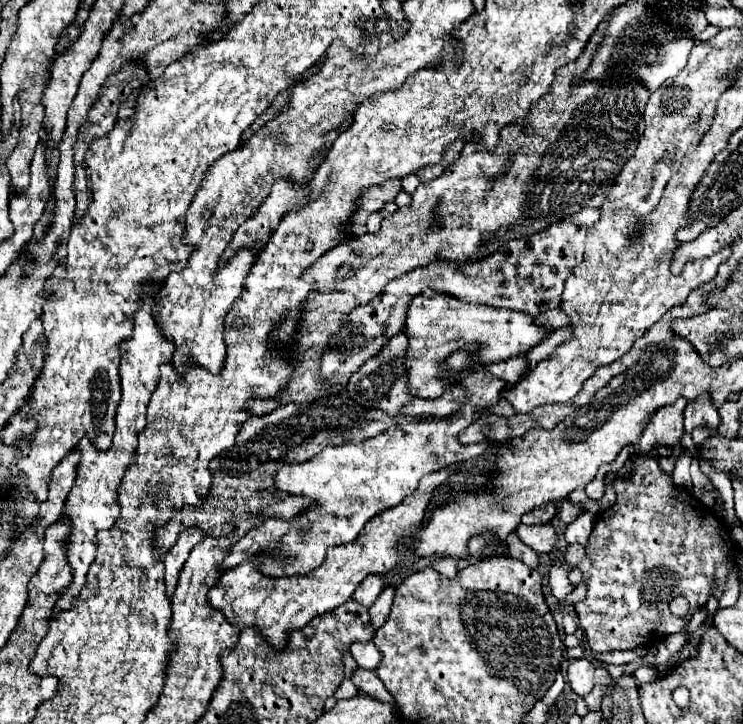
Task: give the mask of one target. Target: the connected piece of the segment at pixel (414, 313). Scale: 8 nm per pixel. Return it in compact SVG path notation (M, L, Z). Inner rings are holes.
M427 289L421 295L411 299L407 315L405 315L403 333L409 339L409 345L405 351L409 393L421 399L437 399L449 387L449 381L437 379L437 373L445 357L453 353L455 349L461 349L477 341L481 343L481 349L477 355L473 355L473 359L481 363L497 363L497 361L515 357L521 351L533 349L549 335L545 327L535 325L533 317L529 317L527 313L517 313L511 309L497 309L489 305L463 303L455 297L437 293L433 289Z

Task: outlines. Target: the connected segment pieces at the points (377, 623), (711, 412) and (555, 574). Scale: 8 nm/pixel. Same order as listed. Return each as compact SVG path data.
M385 587L385 591L379 595L379 599L369 607L371 625L373 625L375 631L387 621L387 615L389 615L389 609L391 609L391 601L393 601L393 595L395 595L395 587Z
M703 393L701 397L697 397L695 401L691 401L685 409L685 433L691 433L697 427L717 427L719 421L719 413L711 403L711 397L707 393Z
M559 559L553 561L551 573L549 573L549 587L551 587L553 597L559 599L559 601L565 601L565 597L573 591L571 583L567 579L567 571L561 567L561 561Z

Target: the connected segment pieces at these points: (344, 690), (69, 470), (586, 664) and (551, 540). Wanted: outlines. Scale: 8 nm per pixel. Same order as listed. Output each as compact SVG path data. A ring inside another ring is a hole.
M343 679L343 683L339 685L339 689L335 691L335 697L337 699L351 699L351 697L355 697L359 693L359 689L353 685L353 681L351 679Z
M71 451L61 463L57 469L53 469L51 473L51 481L49 481L49 499L51 499L51 505L57 505L59 509L65 505L65 499L67 499L67 493L75 481L75 469L77 469L77 463L79 463L79 453L77 451Z
M575 659L567 667L567 683L577 695L587 695L593 689L593 671L595 663L589 659Z
M517 525L515 535L521 543L531 547L535 553L551 553L557 541L557 531L553 525Z

